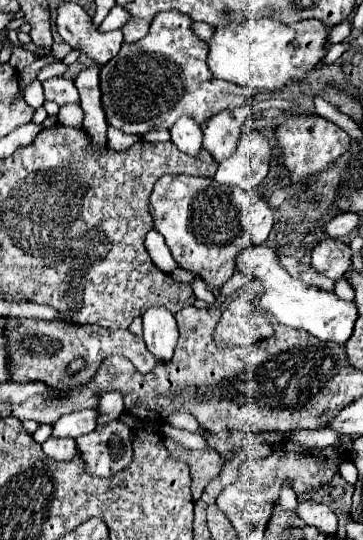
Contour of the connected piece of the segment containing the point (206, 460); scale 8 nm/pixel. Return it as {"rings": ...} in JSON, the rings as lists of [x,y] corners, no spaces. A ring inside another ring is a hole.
{"rings":[[[165,437],[165,447],[171,451],[173,457],[183,459],[189,465],[191,495],[193,501],[197,501],[203,493],[203,487],[221,473],[225,459],[215,449],[187,449],[169,437]]]}

